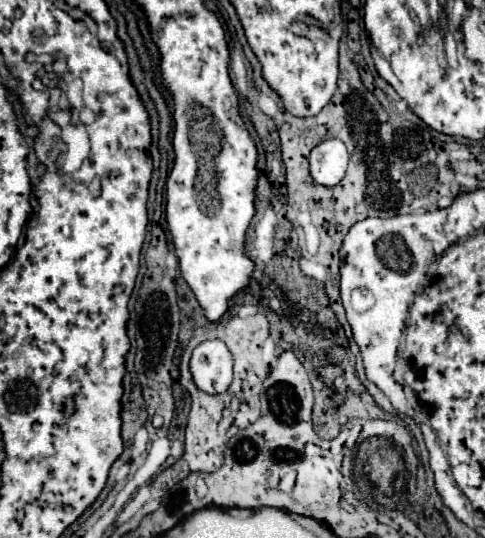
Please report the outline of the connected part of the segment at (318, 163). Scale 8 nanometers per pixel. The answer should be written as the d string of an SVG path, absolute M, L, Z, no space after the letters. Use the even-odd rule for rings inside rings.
M330 138L310 152L310 170L314 182L334 186L342 180L348 166L348 150L342 140Z

